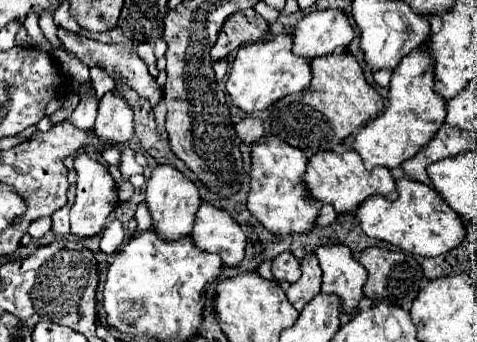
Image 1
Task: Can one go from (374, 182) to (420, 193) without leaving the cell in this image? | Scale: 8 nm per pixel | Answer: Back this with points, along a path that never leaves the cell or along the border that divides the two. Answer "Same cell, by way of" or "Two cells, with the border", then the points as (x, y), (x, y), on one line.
Two cells, with the border (354, 214), (357, 206), (367, 196), (382, 194), (388, 201), (396, 200), (399, 197), (396, 179)

